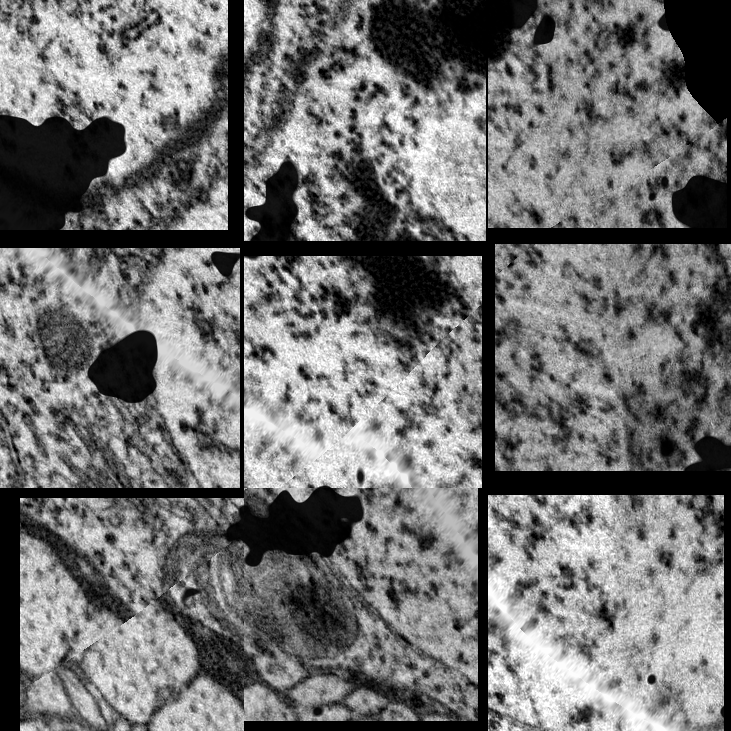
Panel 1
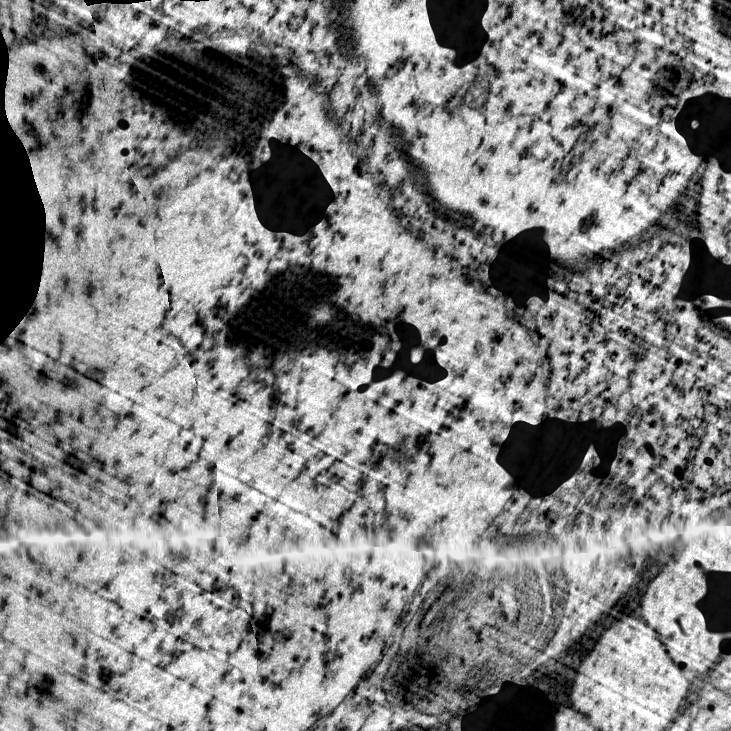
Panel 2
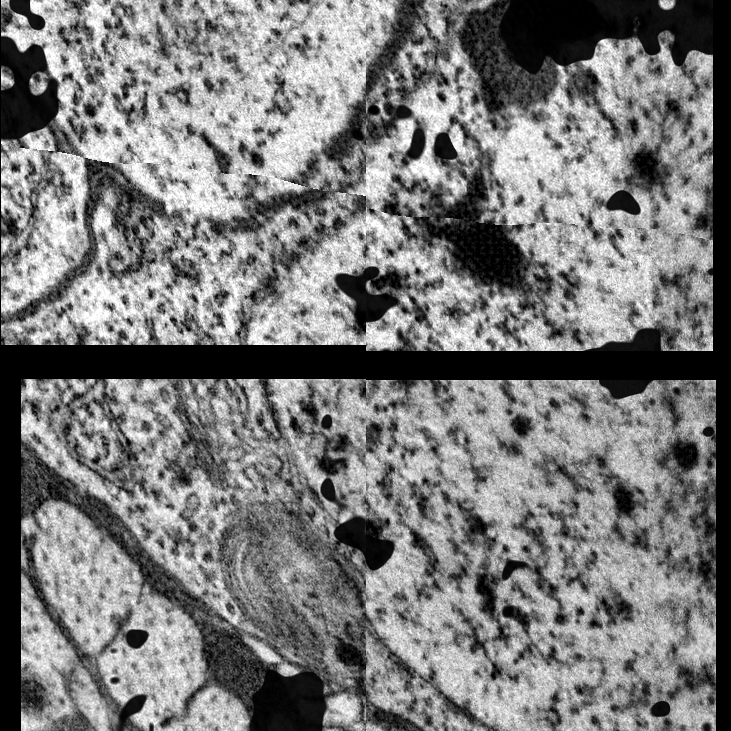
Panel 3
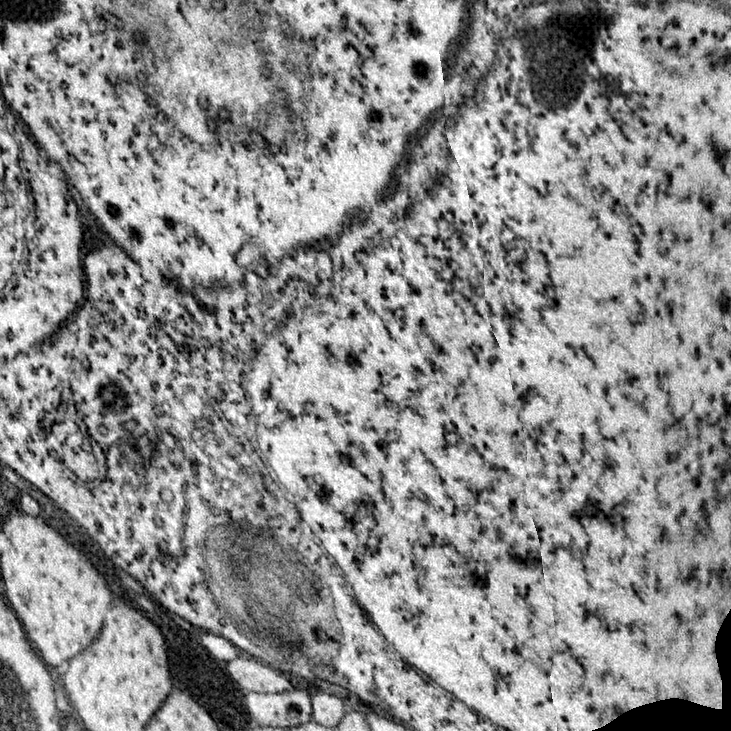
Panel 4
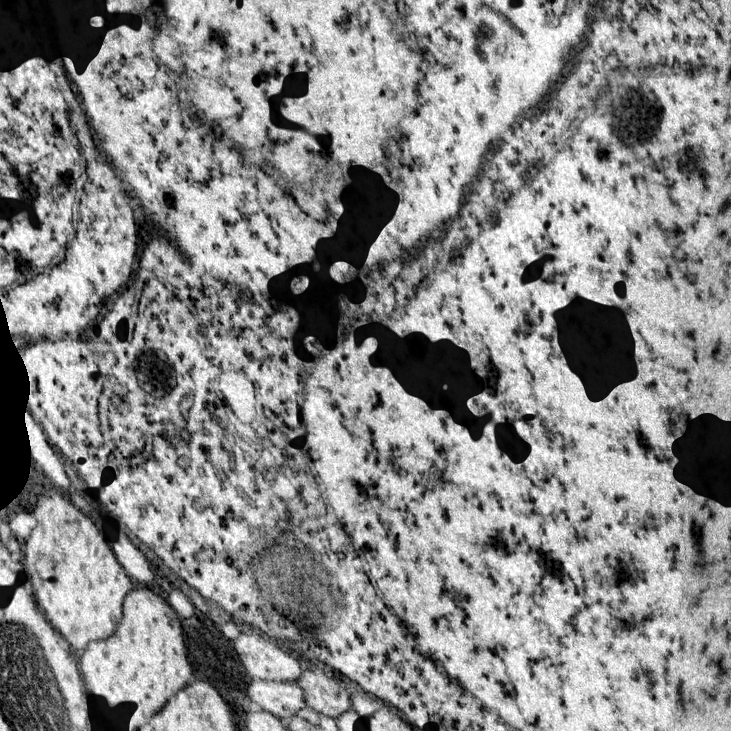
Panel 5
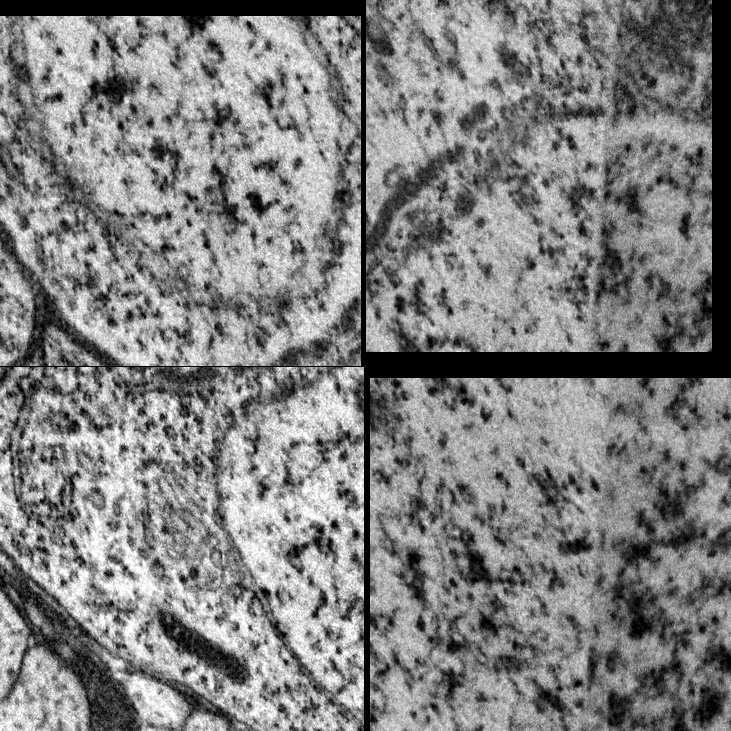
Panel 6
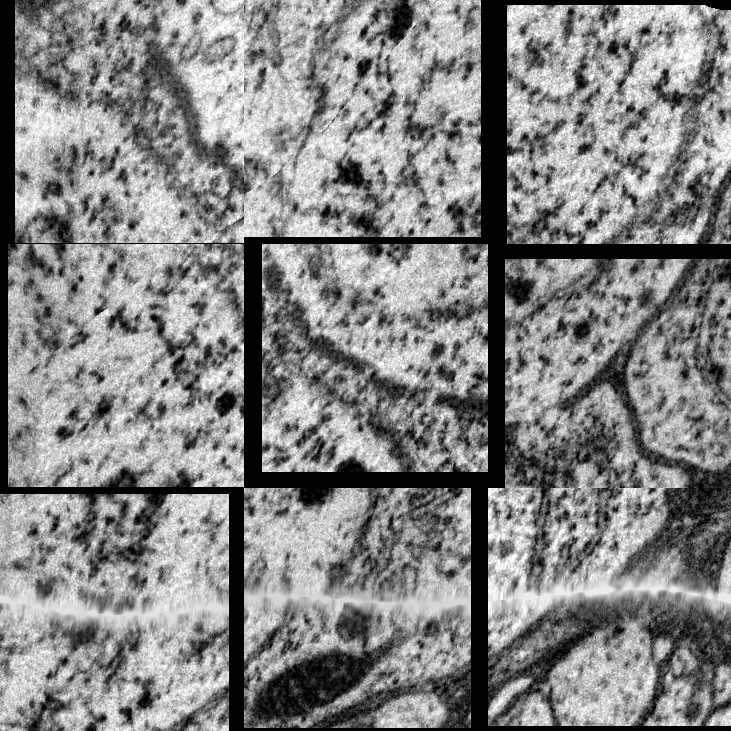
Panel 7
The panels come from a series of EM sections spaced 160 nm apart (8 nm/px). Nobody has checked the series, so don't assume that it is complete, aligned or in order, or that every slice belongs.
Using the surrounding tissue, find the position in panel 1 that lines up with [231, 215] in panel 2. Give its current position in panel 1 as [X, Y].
[435, 159]

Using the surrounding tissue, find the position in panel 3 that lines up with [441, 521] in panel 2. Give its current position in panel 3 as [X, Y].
[362, 488]

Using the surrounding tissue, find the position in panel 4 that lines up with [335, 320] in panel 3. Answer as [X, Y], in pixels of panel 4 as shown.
[322, 354]

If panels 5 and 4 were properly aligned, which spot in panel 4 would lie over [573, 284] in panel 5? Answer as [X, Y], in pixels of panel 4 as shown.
[520, 244]

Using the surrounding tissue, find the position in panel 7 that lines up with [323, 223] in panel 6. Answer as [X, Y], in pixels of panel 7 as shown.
[325, 207]

